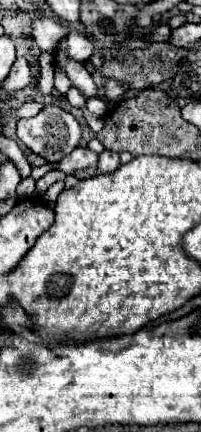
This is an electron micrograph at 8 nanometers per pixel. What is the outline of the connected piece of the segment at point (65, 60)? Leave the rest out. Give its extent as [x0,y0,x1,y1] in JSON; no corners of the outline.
[55,41,97,99]

